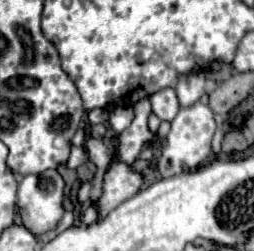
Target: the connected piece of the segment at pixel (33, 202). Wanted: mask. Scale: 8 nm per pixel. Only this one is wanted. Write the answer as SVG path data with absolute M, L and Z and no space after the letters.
M57 170L29 174L21 180L17 208L23 226L33 234L53 230L63 216L63 178Z

